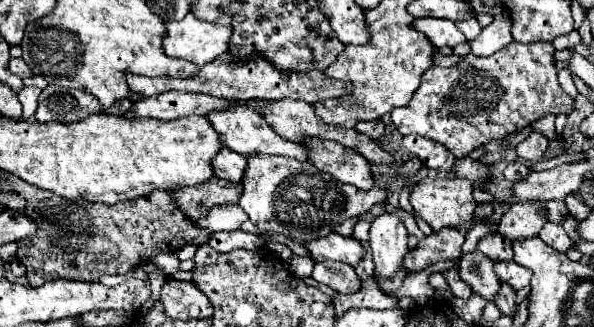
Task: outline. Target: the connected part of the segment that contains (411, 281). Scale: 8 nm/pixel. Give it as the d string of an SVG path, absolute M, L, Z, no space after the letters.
M458 260L436 262L436 264L426 266L426 268L420 272L408 274L404 280L402 288L390 292L389 295L398 298L410 297L415 301L416 305L424 306L433 300L434 297L434 290L428 282L429 275L433 272L448 270L448 268L458 268Z

